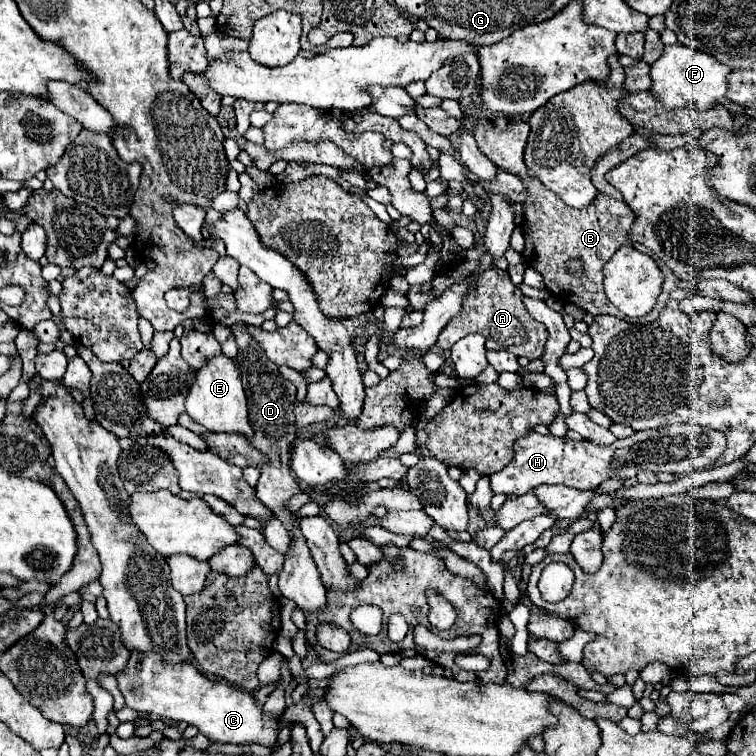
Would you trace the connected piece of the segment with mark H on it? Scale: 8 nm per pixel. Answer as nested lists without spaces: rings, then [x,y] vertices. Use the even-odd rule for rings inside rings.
[[[697,423],[669,425],[653,431],[635,431],[627,439],[619,439],[607,447],[591,443],[587,439],[573,441],[569,437],[553,437],[527,433],[515,441],[515,455],[509,465],[491,477],[493,493],[523,495],[537,485],[569,485],[573,489],[595,489],[609,477],[627,479],[637,471],[649,469],[653,473],[667,471],[673,475],[689,475],[709,469],[727,449],[727,437],[723,431],[703,427]]]

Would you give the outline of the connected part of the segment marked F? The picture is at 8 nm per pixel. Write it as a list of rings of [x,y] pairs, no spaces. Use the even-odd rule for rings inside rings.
[[[675,43],[671,47],[665,47],[663,55],[651,65],[651,93],[657,97],[657,101],[665,103],[665,107],[679,109],[679,107],[689,107],[689,109],[709,109],[717,105],[715,101],[719,97],[725,97],[729,85],[727,85],[727,75],[731,69],[711,55],[685,47],[681,43]]]

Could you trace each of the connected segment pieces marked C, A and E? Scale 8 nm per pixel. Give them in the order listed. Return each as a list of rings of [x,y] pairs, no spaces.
[[[133,651],[125,669],[119,671],[115,679],[119,683],[119,691],[125,697],[125,705],[133,711],[145,713],[153,719],[159,717],[163,721],[195,725],[203,735],[217,743],[261,743],[267,747],[277,745],[279,719],[263,715],[263,705],[255,701],[253,693],[231,687],[223,681],[209,681],[191,663],[169,665],[153,651]]]
[[[491,267],[481,276],[476,277],[476,286],[471,287],[469,295],[463,300],[461,315],[455,315],[437,337],[437,347],[449,351],[453,343],[463,339],[469,333],[481,333],[487,339],[487,349],[507,349],[515,357],[537,359],[545,353],[547,331],[537,323],[523,305],[523,293],[517,285],[511,283],[507,271]]]
[[[223,353],[211,357],[195,373],[195,379],[187,393],[185,407],[187,407],[187,413],[209,431],[225,431],[225,433],[241,433],[241,435],[253,433],[247,419],[247,397],[239,377],[239,369],[233,363],[233,359],[229,359]]]

